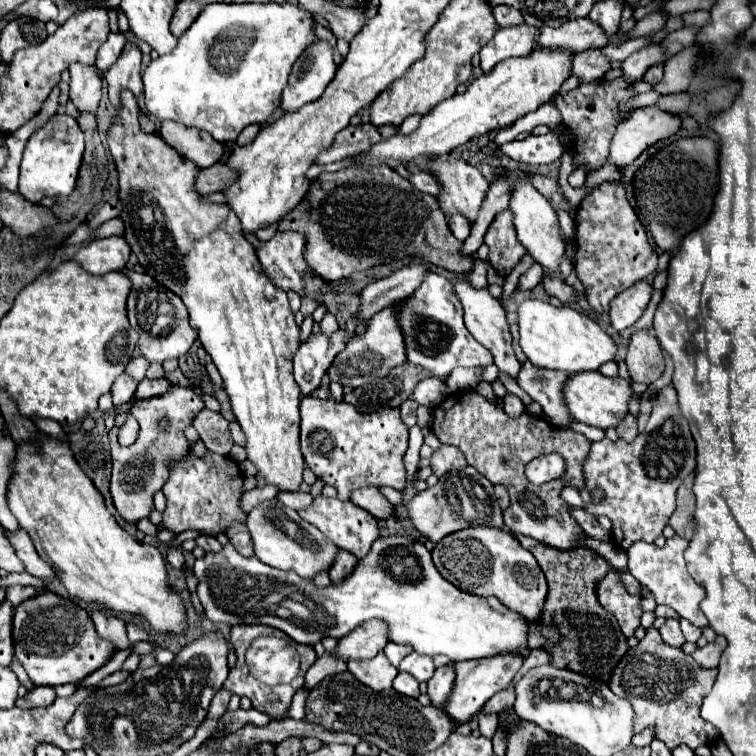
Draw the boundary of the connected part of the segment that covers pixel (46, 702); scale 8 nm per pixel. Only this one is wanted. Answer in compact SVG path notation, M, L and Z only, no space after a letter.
M36 686L34 690L30 690L26 696L16 700L18 708L38 708L38 706L50 706L56 698L54 688L50 686Z

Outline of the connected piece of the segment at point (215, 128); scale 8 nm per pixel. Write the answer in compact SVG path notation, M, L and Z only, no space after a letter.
M210 4L202 10L198 20L178 38L170 54L156 56L142 72L144 100L148 112L156 120L176 120L208 132L218 142L236 140L248 124L266 124L274 110L280 108L282 90L288 84L292 64L302 50L316 40L312 32L312 14L294 4Z

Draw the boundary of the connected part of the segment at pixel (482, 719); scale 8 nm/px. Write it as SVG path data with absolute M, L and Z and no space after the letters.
M480 714L480 716L478 716L478 722L480 722L480 732L482 732L482 736L492 738L494 732L496 732L496 726L498 726L496 714Z

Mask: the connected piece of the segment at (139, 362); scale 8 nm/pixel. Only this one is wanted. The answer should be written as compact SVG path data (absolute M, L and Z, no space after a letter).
M134 356L128 364L126 364L126 374L130 378L134 378L136 382L142 382L144 380L144 374L146 374L146 368L148 368L148 362L144 360L144 356Z

